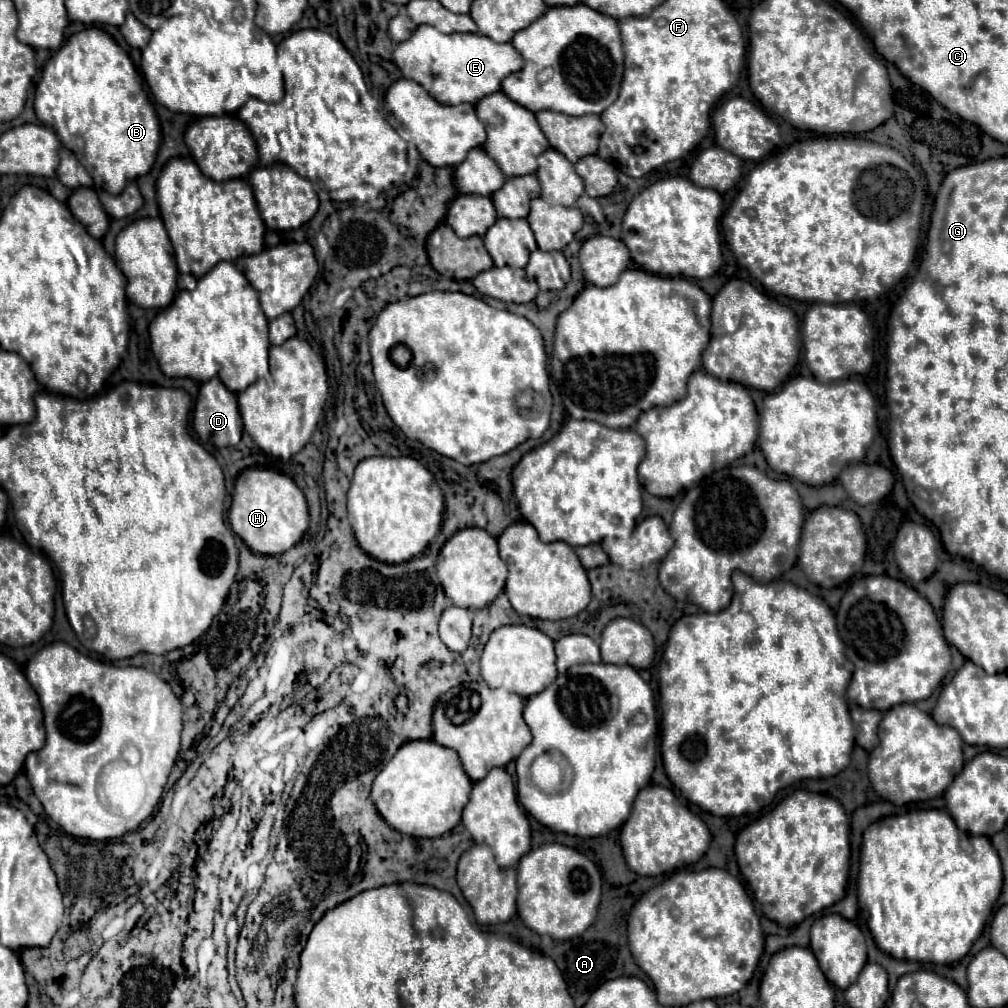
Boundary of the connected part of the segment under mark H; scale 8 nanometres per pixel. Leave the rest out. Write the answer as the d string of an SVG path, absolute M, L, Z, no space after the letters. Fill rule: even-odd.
M245 469L235 483L229 509L231 529L257 555L281 555L295 547L309 527L307 501L295 481L271 469Z

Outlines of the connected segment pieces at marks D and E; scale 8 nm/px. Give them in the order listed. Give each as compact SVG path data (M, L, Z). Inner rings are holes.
M219 377L203 383L193 409L193 431L201 441L215 447L231 447L241 441L243 423L237 397Z
M419 25L407 41L397 45L393 57L403 77L417 81L441 105L475 105L487 93L497 93L507 75L523 69L523 57L511 43L495 43L481 33L445 35L431 25Z

